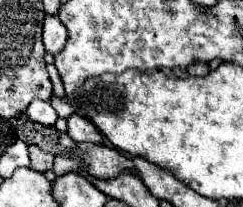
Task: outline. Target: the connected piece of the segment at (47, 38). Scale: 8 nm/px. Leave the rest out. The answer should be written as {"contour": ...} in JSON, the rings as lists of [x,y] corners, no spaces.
{"contour":[[[45,16],[45,22],[43,22],[45,50],[51,56],[57,56],[65,48],[65,42],[67,42],[67,30],[61,24],[61,20],[57,16]]]}

